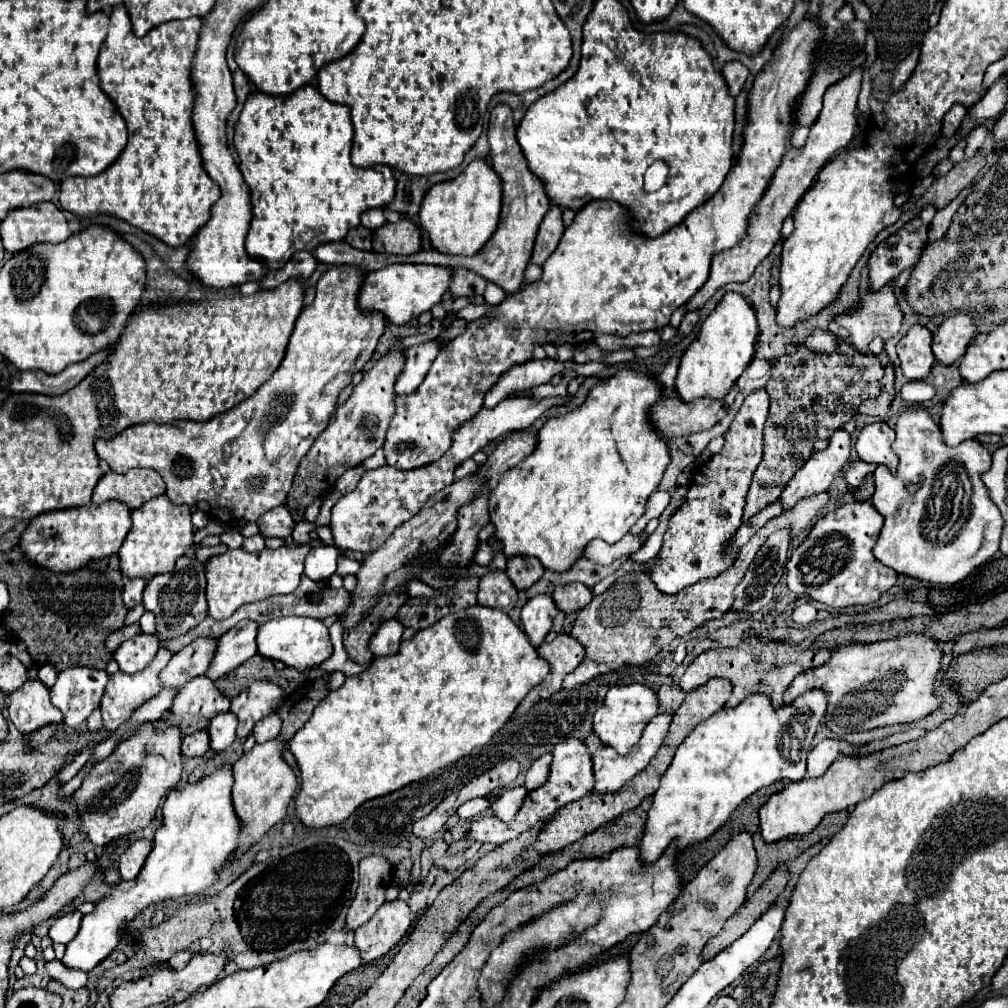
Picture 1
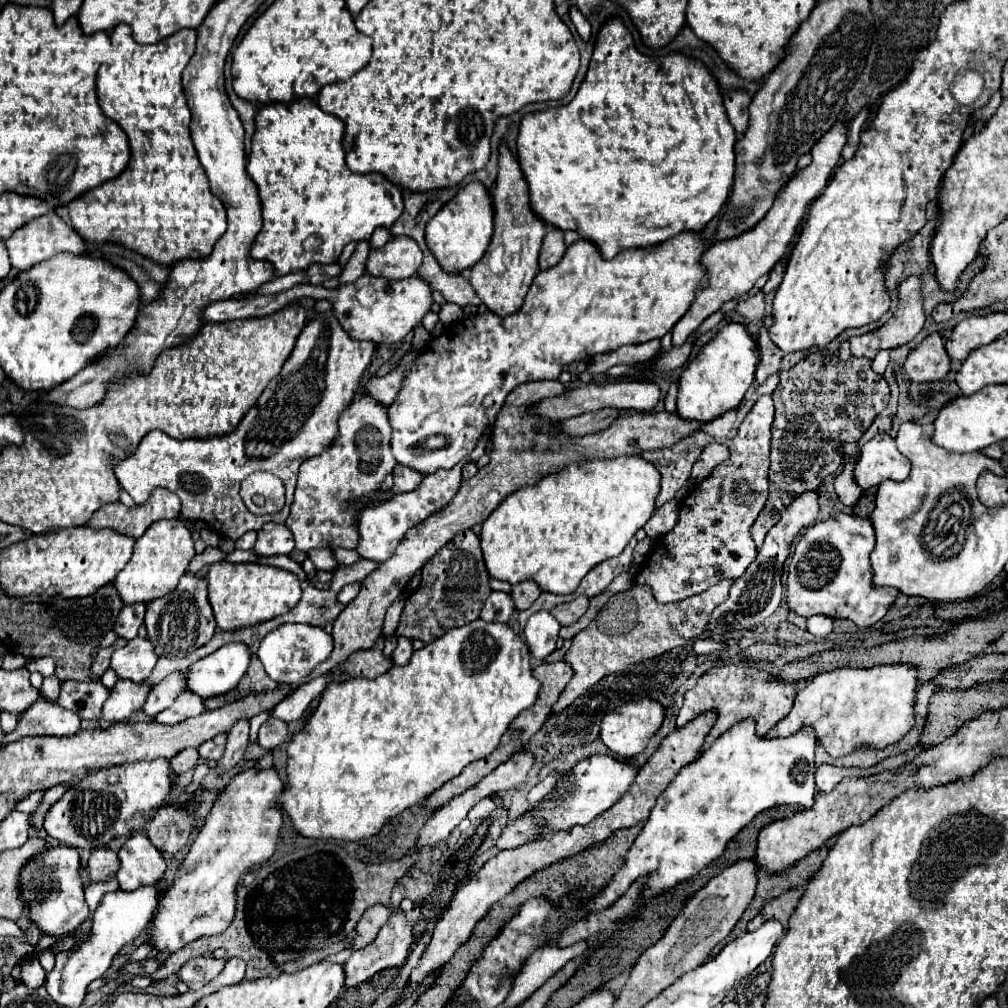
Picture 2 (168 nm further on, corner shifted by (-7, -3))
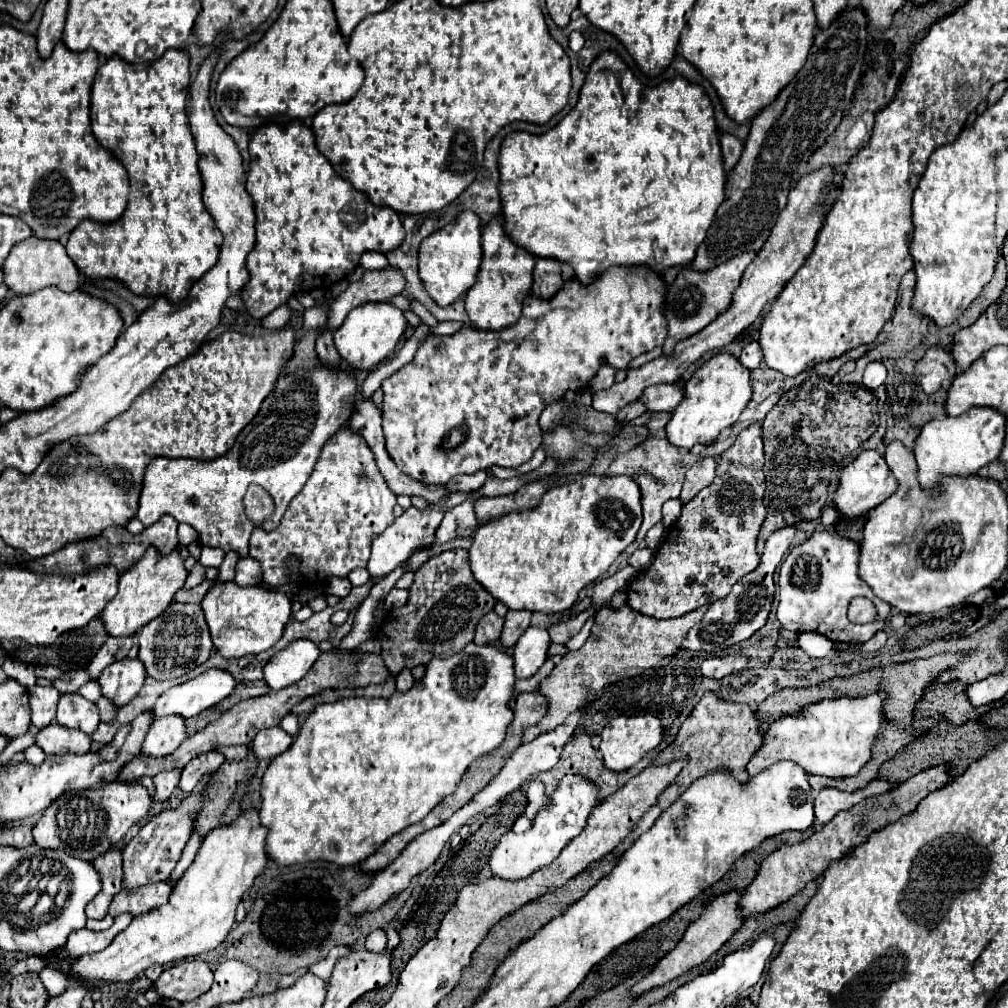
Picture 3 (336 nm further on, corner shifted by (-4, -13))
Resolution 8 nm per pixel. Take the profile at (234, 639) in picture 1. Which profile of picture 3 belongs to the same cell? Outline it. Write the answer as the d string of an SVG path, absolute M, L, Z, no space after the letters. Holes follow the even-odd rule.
M209 669L203 675L167 689L151 707L153 719L179 715L195 717L201 711L217 705L235 689L235 679L221 669Z

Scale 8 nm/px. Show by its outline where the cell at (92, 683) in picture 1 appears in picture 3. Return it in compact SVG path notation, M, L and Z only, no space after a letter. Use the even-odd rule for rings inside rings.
M65 693L57 705L57 723L67 729L79 729L87 735L93 735L99 725L99 713L95 703L83 699L81 695Z

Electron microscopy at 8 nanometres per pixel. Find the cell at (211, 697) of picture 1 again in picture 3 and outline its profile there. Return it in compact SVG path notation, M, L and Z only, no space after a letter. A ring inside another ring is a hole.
M177 715L157 719L151 723L151 729L143 741L141 755L143 757L165 757L173 753L183 741L187 739L185 735L185 721Z

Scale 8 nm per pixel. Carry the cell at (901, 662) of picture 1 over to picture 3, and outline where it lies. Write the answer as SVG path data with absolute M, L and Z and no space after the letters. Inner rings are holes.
M873 693L869 697L841 697L807 705L797 717L783 717L769 725L763 733L759 751L747 763L749 777L771 767L777 761L789 759L803 767L809 775L823 775L831 779L853 777L871 759L871 747L877 741L879 727L885 723L883 705L885 695Z

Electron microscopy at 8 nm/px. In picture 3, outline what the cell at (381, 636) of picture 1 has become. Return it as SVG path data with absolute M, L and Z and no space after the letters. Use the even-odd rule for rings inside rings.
M401 671L397 677L395 677L395 683L397 683L397 691L409 691L415 683L411 671Z

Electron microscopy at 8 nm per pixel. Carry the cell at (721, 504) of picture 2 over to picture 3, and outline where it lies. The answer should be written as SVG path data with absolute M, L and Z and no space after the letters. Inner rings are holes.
M753 423L739 433L733 447L721 455L721 463L717 465L717 475L709 487L699 491L687 505L683 505L681 517L669 527L665 533L665 541L661 549L655 553L655 559L649 571L643 571L643 579L635 579L627 587L627 605L647 617L655 619L673 619L687 615L703 605L711 605L731 591L731 587L745 575L751 573L759 565L759 555L755 551L755 541L765 521L765 475L763 475L763 441L761 441L761 425Z

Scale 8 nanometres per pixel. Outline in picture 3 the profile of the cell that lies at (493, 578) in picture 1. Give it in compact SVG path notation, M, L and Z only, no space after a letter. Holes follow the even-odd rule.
M491 611L491 613L487 613L487 615L479 621L477 631L475 631L475 639L473 639L473 641L479 643L479 645L493 643L493 641L499 639L501 629L503 629L503 619L501 619L495 611Z

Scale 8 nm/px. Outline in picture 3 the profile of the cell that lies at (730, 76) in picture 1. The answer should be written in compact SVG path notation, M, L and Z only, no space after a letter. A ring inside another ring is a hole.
M723 133L719 141L721 141L723 167L725 167L725 171L731 171L731 169L735 167L735 163L739 161L739 155L741 155L741 151L743 151L743 145L741 145L741 141L739 141L737 137L727 135L727 133Z

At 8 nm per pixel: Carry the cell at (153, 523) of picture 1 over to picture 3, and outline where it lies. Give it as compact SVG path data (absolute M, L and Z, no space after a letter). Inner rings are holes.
M149 547L131 569L127 569L119 577L119 593L101 613L101 621L105 623L105 631L111 637L129 637L135 635L141 627L145 627L149 621L159 617L173 601L175 593L183 587L187 579L187 571L183 567L183 559L179 557L179 551L173 551L167 557L159 557L155 547Z

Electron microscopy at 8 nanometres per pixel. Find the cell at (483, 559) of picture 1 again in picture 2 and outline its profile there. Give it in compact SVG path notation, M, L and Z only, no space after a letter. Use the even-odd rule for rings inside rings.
M622 455L566 465L562 473L550 473L550 477L542 477L538 485L526 485L526 489L518 489L514 495L510 493L510 497L506 497L482 525L482 553L490 577L504 579L512 585L524 579L534 579L542 591L556 595L574 593L594 565L622 553L636 531L646 525L656 509L658 485L658 469L654 469L650 461L640 455Z

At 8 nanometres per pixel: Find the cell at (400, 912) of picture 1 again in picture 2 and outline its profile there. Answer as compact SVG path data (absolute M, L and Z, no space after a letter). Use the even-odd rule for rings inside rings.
M394 911L390 915L390 919L380 927L378 935L374 937L372 943L368 943L366 947L362 949L356 949L350 959L344 963L346 967L346 987L352 987L352 985L358 985L366 979L370 979L374 973L382 971L382 969L388 969L388 967L400 967L404 961L406 961L406 955L408 955L408 949L414 941L414 931L412 931L412 925L406 921L404 913L402 911Z

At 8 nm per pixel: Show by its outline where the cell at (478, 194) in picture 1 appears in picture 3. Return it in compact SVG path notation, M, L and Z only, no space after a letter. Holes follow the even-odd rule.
M463 211L453 223L445 225L441 231L429 235L419 247L419 277L427 287L427 293L439 307L451 305L455 299L469 291L475 283L481 263L481 221L473 211Z

